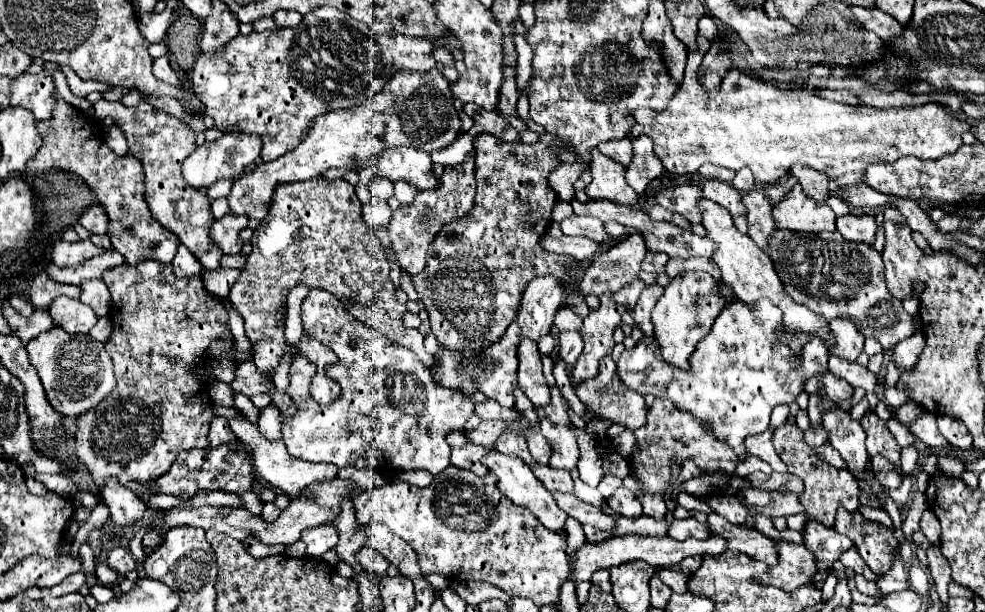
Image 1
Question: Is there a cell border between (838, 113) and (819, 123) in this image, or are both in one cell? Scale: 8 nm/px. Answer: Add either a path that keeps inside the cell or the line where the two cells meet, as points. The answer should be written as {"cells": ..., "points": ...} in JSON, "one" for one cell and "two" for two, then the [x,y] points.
{"cells":"one","points":[[828,120]]}

